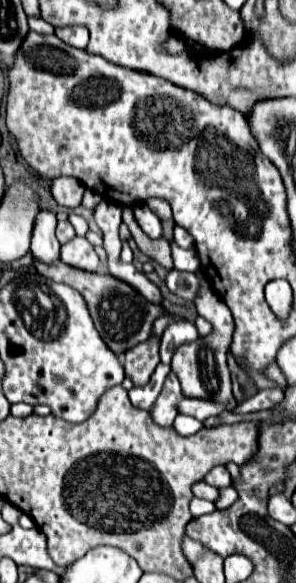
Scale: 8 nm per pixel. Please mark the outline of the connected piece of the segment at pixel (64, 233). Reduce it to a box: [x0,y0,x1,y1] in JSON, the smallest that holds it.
[57,221,75,245]

